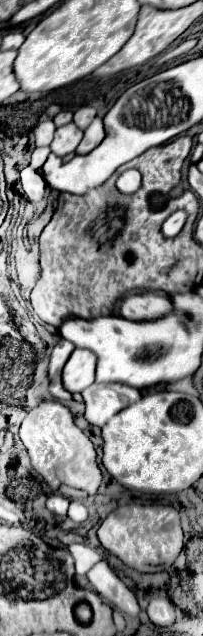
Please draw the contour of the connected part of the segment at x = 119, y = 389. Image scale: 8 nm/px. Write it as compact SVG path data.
M93 383L81 395L87 405L85 419L99 427L103 427L115 413L141 399L137 389L123 383Z

